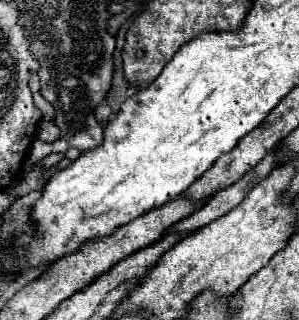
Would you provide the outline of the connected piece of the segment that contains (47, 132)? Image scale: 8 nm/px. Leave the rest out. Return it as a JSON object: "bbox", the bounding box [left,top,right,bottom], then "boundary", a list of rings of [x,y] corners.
{"bbox":[38,123,60,143],"boundary":[[[40,123],[40,127],[38,127],[38,139],[40,141],[46,141],[46,143],[52,143],[52,141],[56,141],[60,135],[58,135],[60,131],[58,131],[58,127],[54,125],[54,123]]]}

